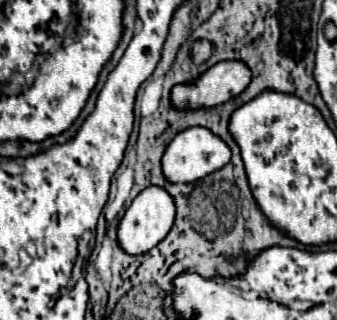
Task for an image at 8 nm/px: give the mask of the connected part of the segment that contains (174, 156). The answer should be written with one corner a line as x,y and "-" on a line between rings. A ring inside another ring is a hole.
190,127
178,133
166,147
166,153
162,157
162,169
166,179
170,179
172,183
192,183
222,169
230,161
230,157
232,157
230,147
218,135
214,135
206,127

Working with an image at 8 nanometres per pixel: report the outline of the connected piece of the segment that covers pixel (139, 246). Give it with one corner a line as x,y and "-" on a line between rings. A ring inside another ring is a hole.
146,187
134,201
132,205
126,209
120,225
118,225
118,241
120,247
130,253
130,255
138,255
138,253
146,253
152,247
156,247
172,229
176,219
176,203
172,199
172,195
164,189
164,187

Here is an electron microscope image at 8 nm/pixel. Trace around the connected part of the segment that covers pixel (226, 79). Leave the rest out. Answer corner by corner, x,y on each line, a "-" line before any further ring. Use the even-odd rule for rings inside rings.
220,61
214,67
210,67
206,73
202,73
198,77
198,83
190,85
190,87
174,87
172,91
172,99
174,99
174,107
214,107
220,103
226,103
234,97
238,97
252,81
252,71
244,61

